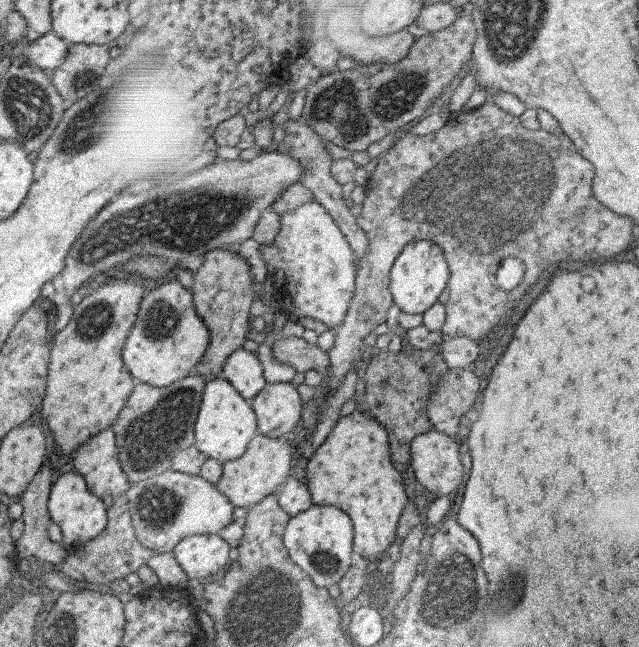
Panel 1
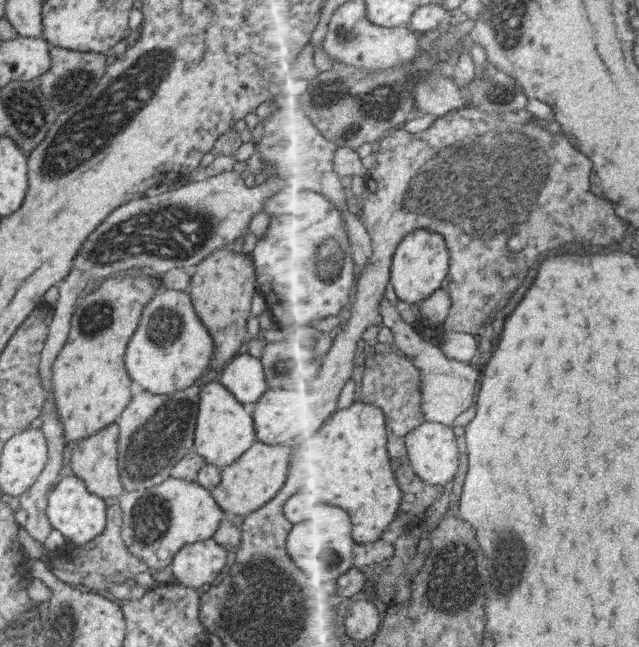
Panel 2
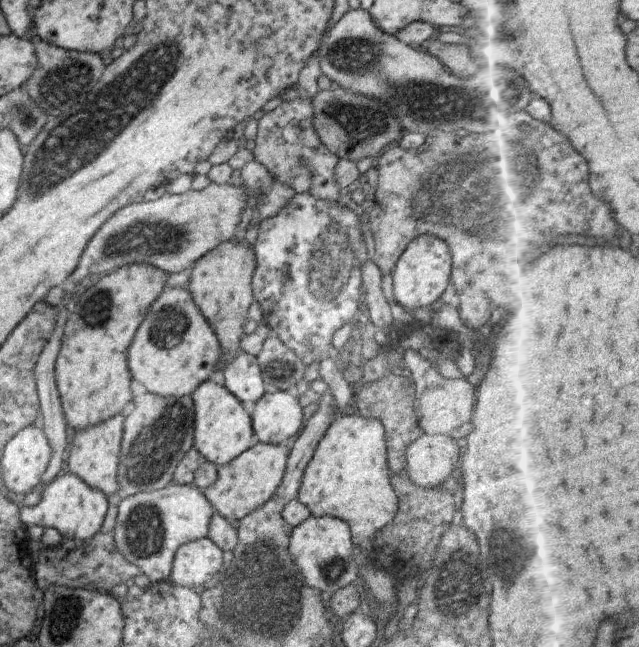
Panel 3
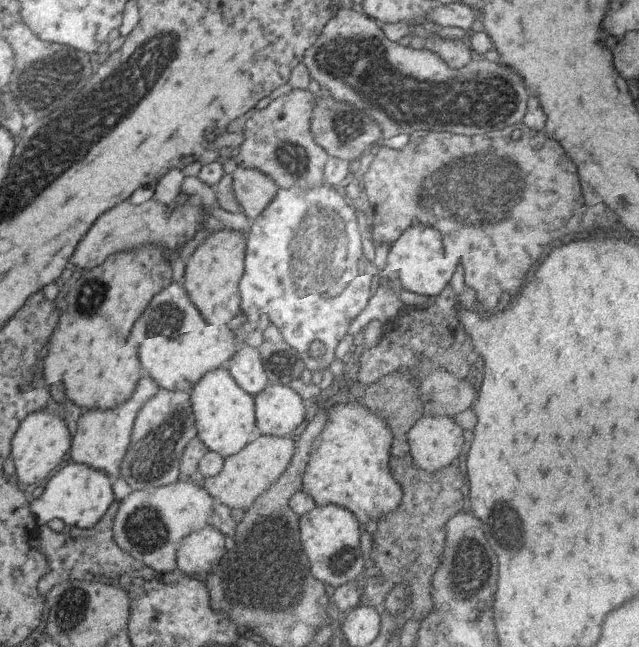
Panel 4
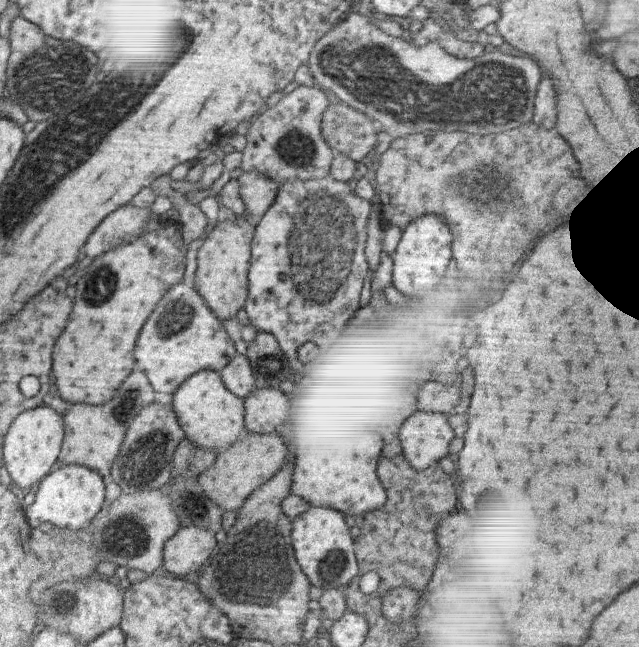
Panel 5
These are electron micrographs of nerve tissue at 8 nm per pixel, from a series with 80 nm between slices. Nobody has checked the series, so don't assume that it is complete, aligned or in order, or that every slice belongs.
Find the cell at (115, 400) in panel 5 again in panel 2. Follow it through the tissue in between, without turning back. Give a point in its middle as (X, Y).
(94, 459)

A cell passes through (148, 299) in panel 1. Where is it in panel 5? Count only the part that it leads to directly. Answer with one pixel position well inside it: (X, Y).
(182, 336)

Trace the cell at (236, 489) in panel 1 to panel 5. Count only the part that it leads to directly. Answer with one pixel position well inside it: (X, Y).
(252, 459)

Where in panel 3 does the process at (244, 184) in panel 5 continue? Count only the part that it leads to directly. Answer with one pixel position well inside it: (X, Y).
(271, 195)

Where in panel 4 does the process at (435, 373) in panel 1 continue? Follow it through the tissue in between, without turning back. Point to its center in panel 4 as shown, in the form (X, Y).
(396, 398)

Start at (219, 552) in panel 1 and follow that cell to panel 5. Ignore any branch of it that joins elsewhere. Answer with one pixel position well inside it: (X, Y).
(187, 550)

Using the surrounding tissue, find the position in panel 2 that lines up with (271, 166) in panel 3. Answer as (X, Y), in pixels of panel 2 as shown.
(272, 166)

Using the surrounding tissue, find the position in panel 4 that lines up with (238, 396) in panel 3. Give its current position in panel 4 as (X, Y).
(245, 387)

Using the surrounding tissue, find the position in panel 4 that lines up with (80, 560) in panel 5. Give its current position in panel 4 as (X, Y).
(88, 557)

